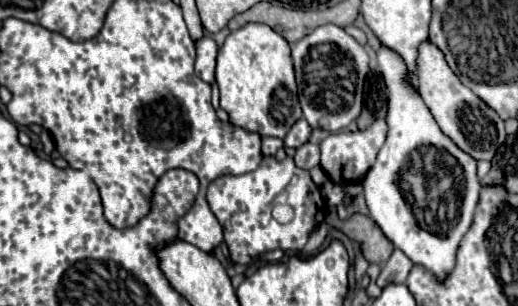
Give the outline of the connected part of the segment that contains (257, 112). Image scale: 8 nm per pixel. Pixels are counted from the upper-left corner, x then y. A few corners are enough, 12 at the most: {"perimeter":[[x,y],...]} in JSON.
{"perimeter":[[229,33],[215,79],[229,121],[285,139],[303,117],[289,43]]}

